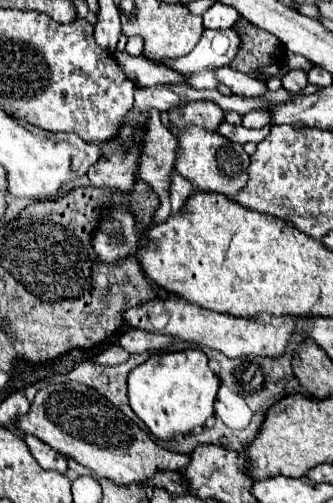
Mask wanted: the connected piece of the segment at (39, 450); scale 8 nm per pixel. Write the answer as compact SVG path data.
M25 435L25 443L29 445L31 455L37 459L37 463L43 469L55 469L59 473L67 471L67 457L65 455L61 455L53 447L47 447L43 441L39 441L39 439L31 437L31 435Z

